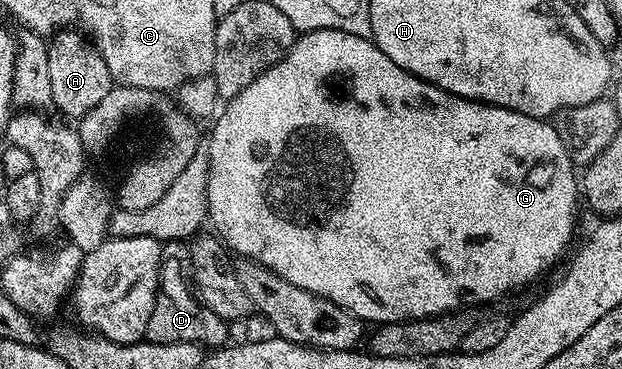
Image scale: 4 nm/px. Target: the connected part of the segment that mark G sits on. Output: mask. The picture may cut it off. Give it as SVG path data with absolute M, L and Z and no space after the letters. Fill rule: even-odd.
M333 29L300 33L282 60L258 75L250 87L225 105L215 118L217 121L212 134L206 137L207 220L217 229L219 240L241 258L256 261L274 271L286 279L286 283L294 283L294 287L302 287L302 291L330 299L330 303L338 303L338 307L350 311L359 321L373 326L389 325L395 321L442 317L446 313L472 307L468 305L488 305L538 280L564 252L569 252L572 228L576 225L578 173L568 148L562 139L558 139L555 124L539 117L522 115L513 109L455 97L453 93L447 93L445 89L398 67L398 63L387 57L369 38Z

